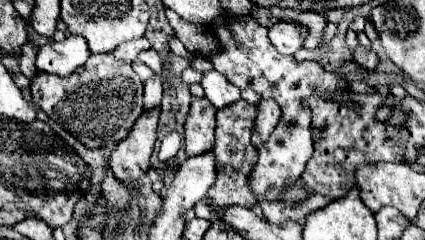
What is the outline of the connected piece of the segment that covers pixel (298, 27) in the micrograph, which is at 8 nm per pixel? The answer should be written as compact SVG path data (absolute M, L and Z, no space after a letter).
M276 22L270 26L270 40L282 54L296 54L304 48L308 34L308 26L298 22Z

